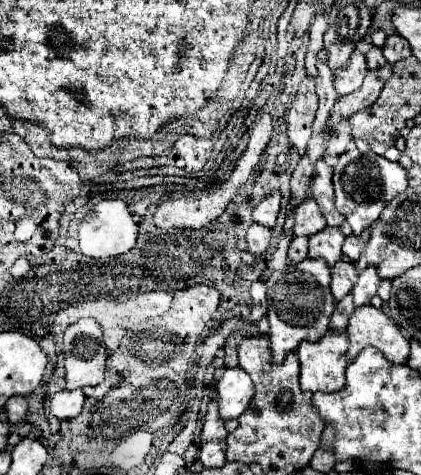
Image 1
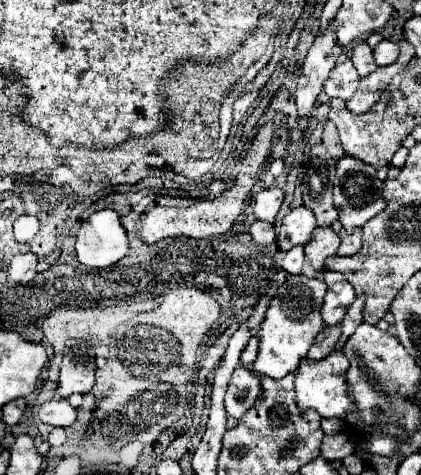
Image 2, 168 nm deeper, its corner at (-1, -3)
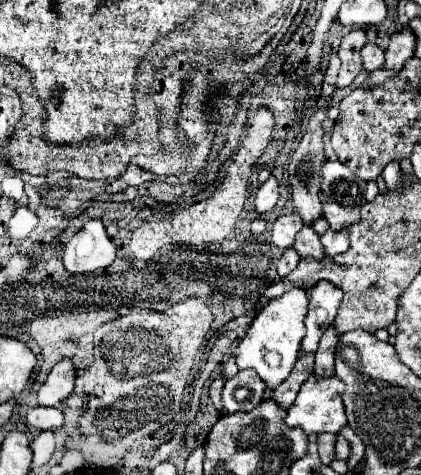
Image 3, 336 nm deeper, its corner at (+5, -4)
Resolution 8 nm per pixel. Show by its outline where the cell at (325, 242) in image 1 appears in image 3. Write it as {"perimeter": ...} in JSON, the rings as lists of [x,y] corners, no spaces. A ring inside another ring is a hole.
{"perimeter":[[[303,226],[297,234],[297,240],[295,240],[295,250],[299,256],[311,256],[311,258],[323,258],[325,256],[325,250],[323,250],[323,244],[319,240],[319,234],[311,228],[311,226]]]}

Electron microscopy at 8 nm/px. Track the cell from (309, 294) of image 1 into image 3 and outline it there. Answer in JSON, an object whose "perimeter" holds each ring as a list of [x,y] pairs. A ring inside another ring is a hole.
{"perimeter":[[[293,288],[283,296],[269,300],[267,306],[263,306],[261,312],[255,316],[247,336],[241,340],[241,344],[235,350],[237,366],[241,370],[255,368],[255,372],[263,378],[263,382],[271,390],[279,386],[289,376],[289,372],[295,366],[295,360],[299,358],[301,338],[305,336],[307,306],[309,306],[309,296],[307,296],[307,290],[301,290],[301,288]]]}

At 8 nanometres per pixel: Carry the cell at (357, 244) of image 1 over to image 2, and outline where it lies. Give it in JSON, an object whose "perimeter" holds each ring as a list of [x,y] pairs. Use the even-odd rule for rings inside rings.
{"perimeter":[[[341,231],[341,245],[337,249],[337,255],[351,255],[351,253],[357,253],[361,249],[361,231],[355,231],[355,233],[345,233]]]}

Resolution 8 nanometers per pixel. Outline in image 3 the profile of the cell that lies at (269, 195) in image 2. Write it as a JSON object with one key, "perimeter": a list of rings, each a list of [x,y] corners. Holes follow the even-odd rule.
{"perimeter":[[[271,176],[265,184],[259,186],[257,194],[255,194],[255,208],[259,214],[267,214],[275,208],[279,198],[279,190],[277,190],[277,180]]]}

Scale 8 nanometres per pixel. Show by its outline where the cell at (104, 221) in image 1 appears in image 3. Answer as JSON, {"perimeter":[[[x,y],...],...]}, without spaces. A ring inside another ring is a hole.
{"perimeter":[[[87,220],[87,224],[69,240],[63,252],[63,264],[69,272],[95,272],[107,268],[115,260],[115,244],[109,238],[101,220]]]}

